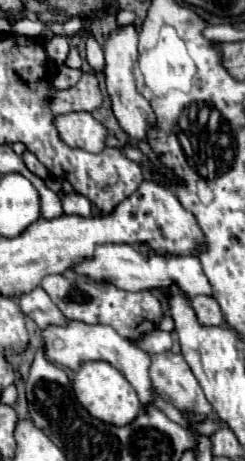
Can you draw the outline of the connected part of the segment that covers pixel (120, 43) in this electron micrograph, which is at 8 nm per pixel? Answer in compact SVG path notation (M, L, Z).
M126 26L116 30L114 34L110 34L106 46L104 46L104 54L106 54L106 68L104 68L104 76L106 76L106 88L108 88L108 96L112 100L112 112L120 124L120 128L132 138L132 140L148 140L148 132L152 128L158 126L156 122L156 114L150 106L150 102L146 102L146 98L138 92L136 88L136 80L134 80L134 64L138 60L138 32L134 26Z

